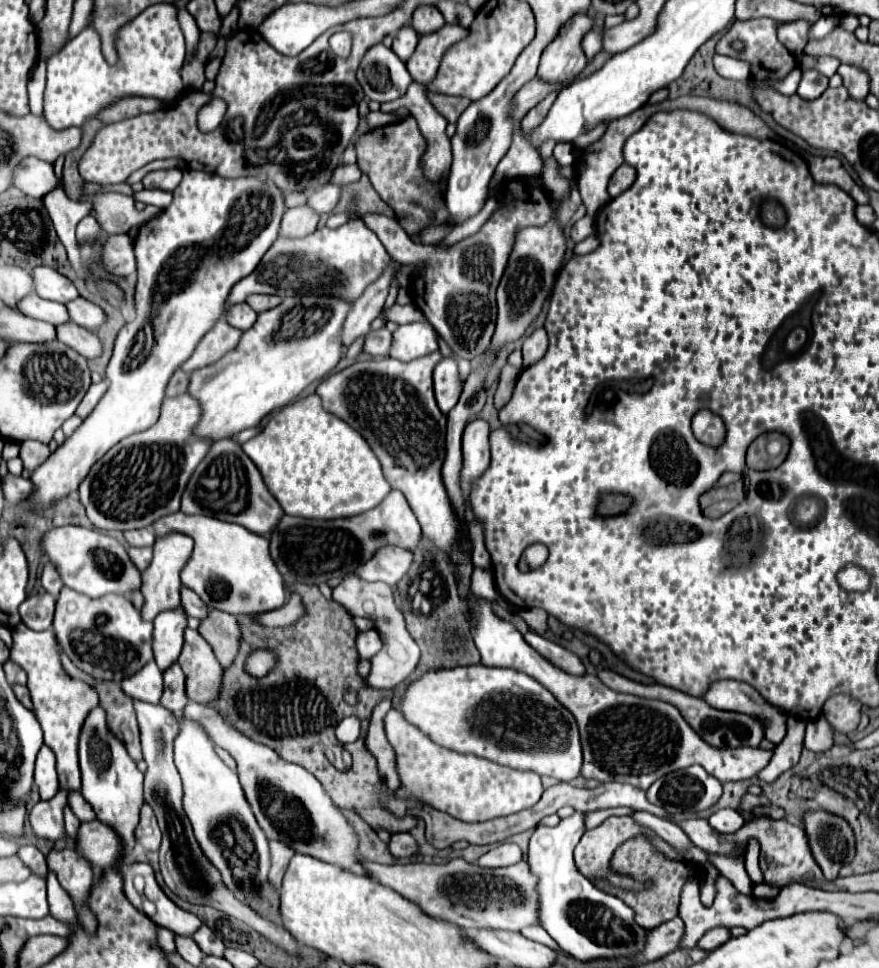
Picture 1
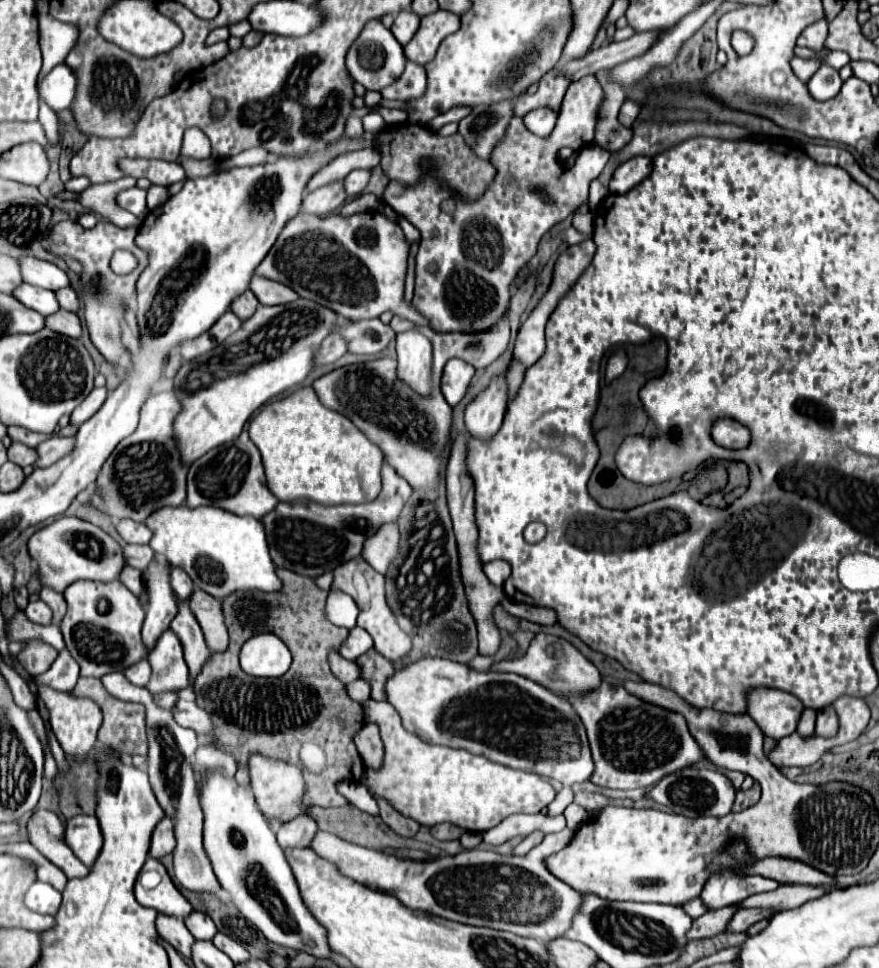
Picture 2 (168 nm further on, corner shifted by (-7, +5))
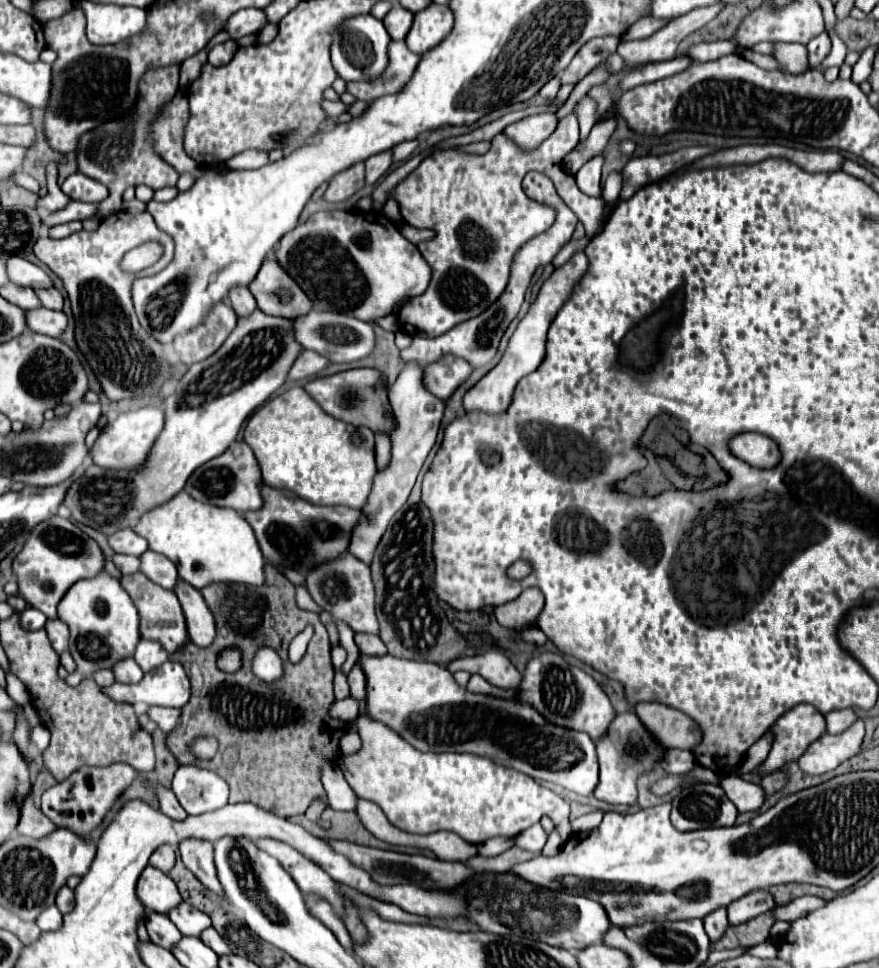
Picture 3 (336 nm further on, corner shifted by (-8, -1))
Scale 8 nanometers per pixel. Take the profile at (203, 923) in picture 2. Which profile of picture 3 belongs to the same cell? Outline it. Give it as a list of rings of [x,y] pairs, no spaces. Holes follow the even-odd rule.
[[[182,902],[176,908],[172,908],[168,912],[168,918],[176,924],[176,928],[184,936],[200,936],[200,932],[212,924],[210,918],[208,918],[208,914],[200,912],[198,908],[194,908],[188,902]]]

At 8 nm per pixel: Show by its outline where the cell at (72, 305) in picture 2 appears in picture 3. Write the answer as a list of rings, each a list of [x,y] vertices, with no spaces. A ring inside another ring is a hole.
[[[36,288],[34,290],[38,300],[42,302],[44,308],[52,308],[52,310],[62,310],[62,294],[56,290],[56,288]]]

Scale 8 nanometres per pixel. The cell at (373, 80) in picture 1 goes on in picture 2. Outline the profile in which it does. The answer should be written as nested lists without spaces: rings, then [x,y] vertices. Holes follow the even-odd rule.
[[[379,20],[367,22],[359,42],[355,42],[355,46],[347,54],[347,68],[353,76],[353,80],[363,84],[367,90],[377,90],[377,92],[391,86],[395,80],[401,78],[401,74],[405,70],[405,62],[407,62],[407,58],[405,58],[403,46],[395,40],[391,30],[387,30]]]

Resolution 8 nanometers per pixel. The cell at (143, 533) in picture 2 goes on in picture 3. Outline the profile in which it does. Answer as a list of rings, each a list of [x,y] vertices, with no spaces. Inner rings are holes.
[[[130,528],[112,534],[112,536],[108,538],[108,544],[110,544],[110,548],[112,548],[116,554],[132,554],[132,556],[140,556],[142,552],[148,550],[146,540],[140,538],[140,536],[136,536]]]

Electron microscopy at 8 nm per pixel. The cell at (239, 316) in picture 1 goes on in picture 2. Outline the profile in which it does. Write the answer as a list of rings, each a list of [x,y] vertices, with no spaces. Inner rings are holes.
[[[245,290],[239,298],[235,298],[235,302],[231,304],[231,310],[239,320],[249,320],[255,314],[257,306],[259,306],[259,300],[255,298],[255,294],[251,290]]]

